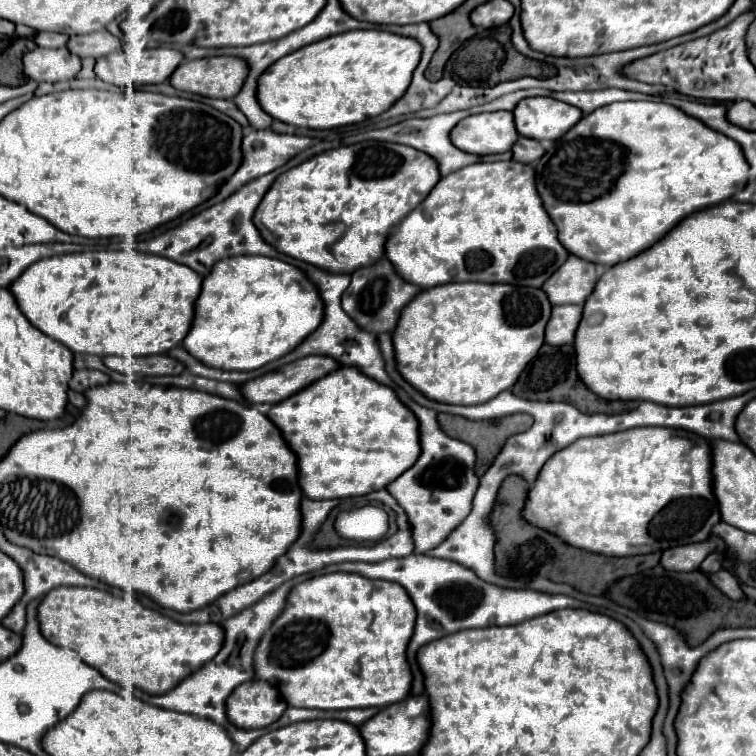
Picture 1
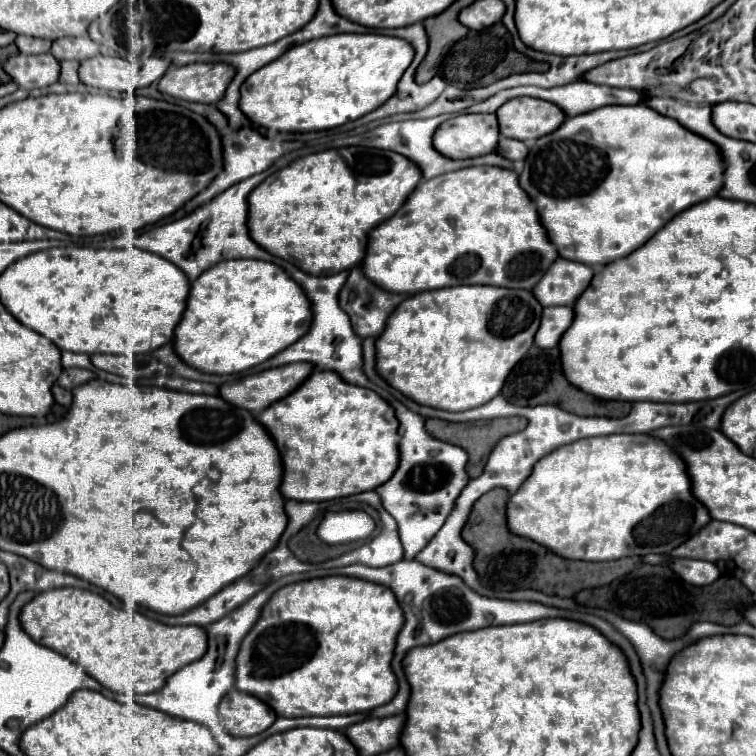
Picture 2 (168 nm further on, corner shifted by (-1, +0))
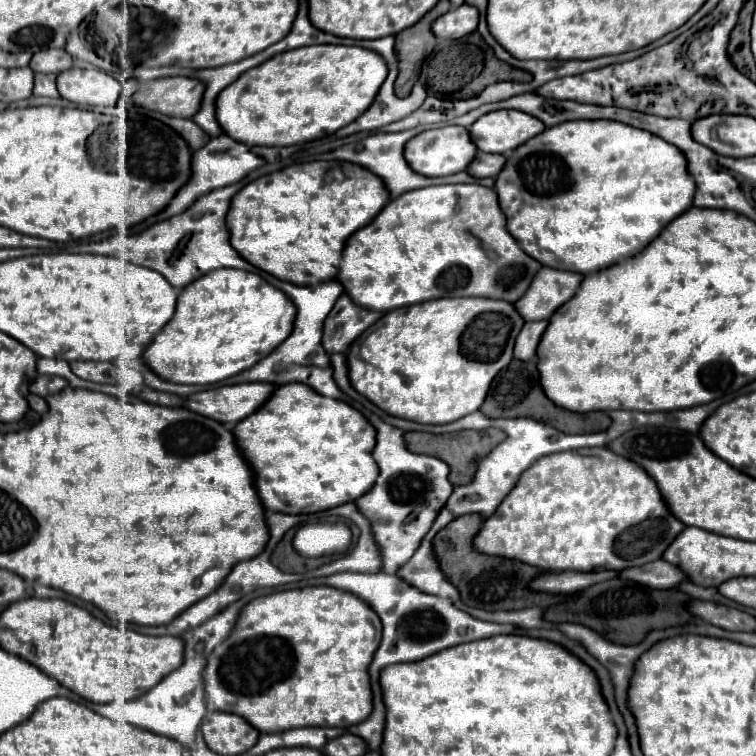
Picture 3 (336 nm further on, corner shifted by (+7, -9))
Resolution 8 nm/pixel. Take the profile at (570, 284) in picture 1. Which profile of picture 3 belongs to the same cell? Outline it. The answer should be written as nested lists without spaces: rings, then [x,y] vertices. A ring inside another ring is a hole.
[[[542,267],[532,279],[528,293],[524,293],[524,297],[520,297],[520,301],[514,303],[516,311],[524,317],[524,321],[550,319],[550,315],[560,305],[574,297],[580,283],[582,283],[580,273]]]

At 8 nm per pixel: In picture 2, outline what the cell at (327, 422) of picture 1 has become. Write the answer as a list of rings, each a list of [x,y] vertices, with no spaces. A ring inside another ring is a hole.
[[[314,372],[300,388],[296,388],[284,400],[278,400],[270,408],[266,408],[258,416],[258,422],[270,432],[280,450],[284,462],[284,478],[280,490],[288,500],[324,502],[360,494],[366,490],[376,490],[394,476],[400,464],[400,448],[398,448],[400,422],[396,420],[394,408],[374,390],[344,384],[344,380],[336,376],[336,372]]]

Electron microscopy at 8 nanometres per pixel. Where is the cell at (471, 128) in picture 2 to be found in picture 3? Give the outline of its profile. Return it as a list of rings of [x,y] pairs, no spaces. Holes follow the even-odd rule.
[[[442,127],[442,129],[430,129],[416,137],[412,137],[404,147],[404,157],[408,165],[426,177],[444,177],[452,173],[460,173],[466,169],[466,165],[472,161],[476,147],[470,139],[470,133],[466,127]]]

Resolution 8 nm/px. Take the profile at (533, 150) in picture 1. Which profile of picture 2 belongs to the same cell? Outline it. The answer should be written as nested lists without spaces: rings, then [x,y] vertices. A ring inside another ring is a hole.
[[[500,138],[498,142],[498,154],[510,158],[510,160],[524,160],[528,156],[528,148],[524,142],[520,140],[512,140],[512,138]]]

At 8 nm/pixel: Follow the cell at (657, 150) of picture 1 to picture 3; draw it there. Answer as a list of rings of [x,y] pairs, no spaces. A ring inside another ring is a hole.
[[[576,119],[544,129],[510,151],[494,191],[506,217],[506,229],[526,255],[552,269],[586,275],[644,249],[664,225],[692,205],[694,181],[680,149],[664,139],[618,121]]]

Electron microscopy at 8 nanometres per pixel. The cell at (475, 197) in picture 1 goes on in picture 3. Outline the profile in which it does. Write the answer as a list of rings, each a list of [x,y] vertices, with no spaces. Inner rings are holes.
[[[470,183],[470,185],[436,185],[436,187],[424,187],[424,189],[408,191],[408,193],[400,195],[400,197],[392,199],[364,229],[358,229],[346,241],[336,279],[342,283],[342,287],[348,293],[348,297],[352,297],[352,301],[356,301],[356,305],[386,313],[386,311],[392,311],[396,307],[414,305],[414,303],[422,303],[422,301],[428,301],[428,299],[440,299],[440,297],[468,297],[468,295],[474,295],[474,297],[492,297],[492,299],[502,299],[502,301],[514,303],[514,301],[518,301],[524,295],[524,291],[528,289],[530,281],[534,279],[534,275],[538,273],[540,267],[542,265],[536,259],[528,257],[518,247],[518,243],[512,239],[512,235],[508,235],[508,231],[506,231],[506,217],[500,211],[496,193],[492,189],[482,187],[482,185]]]

